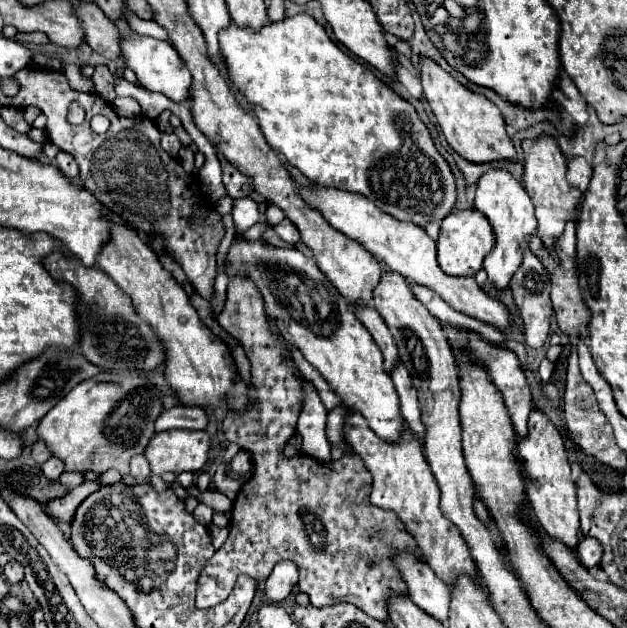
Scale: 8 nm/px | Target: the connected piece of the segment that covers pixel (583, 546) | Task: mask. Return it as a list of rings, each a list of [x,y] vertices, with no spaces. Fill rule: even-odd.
[[[585,537],[579,541],[577,545],[577,557],[579,557],[579,563],[585,567],[585,569],[591,569],[599,563],[599,557],[603,553],[603,547],[599,545],[599,541],[591,539],[591,537]]]

